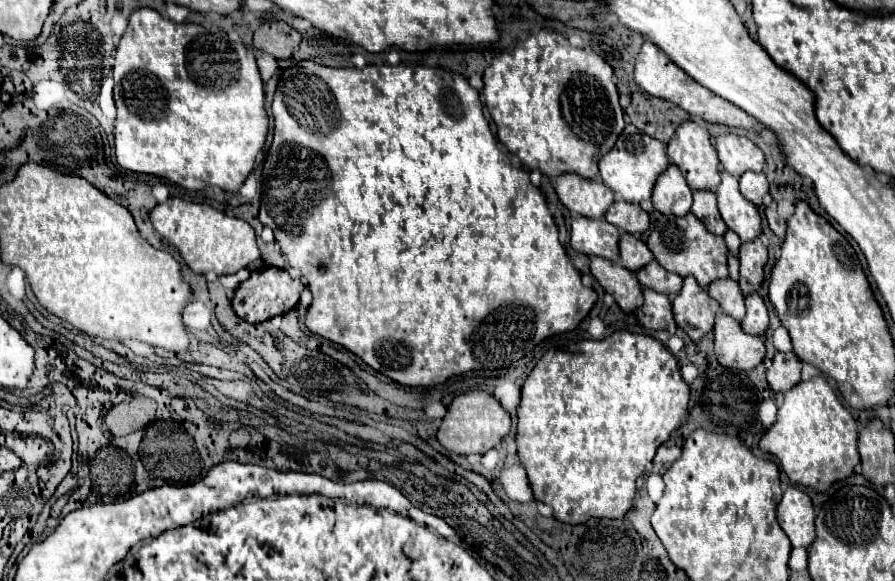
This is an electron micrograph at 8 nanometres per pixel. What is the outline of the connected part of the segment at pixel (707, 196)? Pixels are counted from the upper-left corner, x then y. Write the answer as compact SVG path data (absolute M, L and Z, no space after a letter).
M695 190L693 192L693 208L691 212L707 226L709 232L713 234L725 234L727 226L721 220L721 214L717 210L717 200L715 194L709 190Z

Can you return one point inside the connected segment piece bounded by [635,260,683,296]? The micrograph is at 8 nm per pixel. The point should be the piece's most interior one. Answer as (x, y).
(653, 276)

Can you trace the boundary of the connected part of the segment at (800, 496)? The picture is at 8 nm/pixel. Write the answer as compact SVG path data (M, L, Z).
M789 486L785 490L783 500L777 506L777 520L795 548L807 548L815 540L813 502L797 486Z

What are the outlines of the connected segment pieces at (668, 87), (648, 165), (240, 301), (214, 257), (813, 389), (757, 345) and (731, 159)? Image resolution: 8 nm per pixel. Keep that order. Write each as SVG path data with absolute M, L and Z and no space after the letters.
M645 40L643 46L641 46L641 52L635 60L635 82L639 88L643 88L645 92L649 92L651 96L657 96L657 98L663 98L671 104L677 104L681 106L691 118L701 118L705 122L719 122L719 124L727 124L727 126L741 126L741 128L747 128L747 130L757 130L755 124L757 120L751 118L747 112L743 112L741 108L737 108L735 104L719 98L717 94L713 94L711 90L703 88L701 84L697 84L693 78L689 78L679 66L675 66L653 42Z
M629 124L621 132L617 144L599 160L599 174L601 174L601 180L613 192L617 192L623 200L639 204L639 202L651 198L653 184L655 184L657 176L667 168L667 164L669 164L669 160L667 160L667 152L665 152L663 144L659 140L653 140L649 134L641 132L633 124Z
M261 268L261 270L251 272L251 276L237 288L237 292L233 296L233 308L239 318L243 318L251 324L257 324L257 322L269 320L277 314L285 314L291 308L295 308L303 288L305 288L303 282L299 278L293 278L287 270Z
M169 198L151 210L155 230L173 246L179 248L187 266L197 274L235 274L261 258L255 230L239 218L231 218L207 204L195 204L181 198Z
M815 376L783 394L783 406L777 412L777 420L761 438L759 448L779 458L791 482L825 492L835 480L851 476L859 462L857 422L839 402L825 378Z
M719 312L715 320L715 354L719 362L735 370L751 370L765 358L765 344L759 336L743 332L741 324Z
M735 134L717 136L715 148L723 168L733 176L741 176L747 170L753 170L753 172L763 170L763 164L765 164L763 152L753 140L745 136L735 136Z

